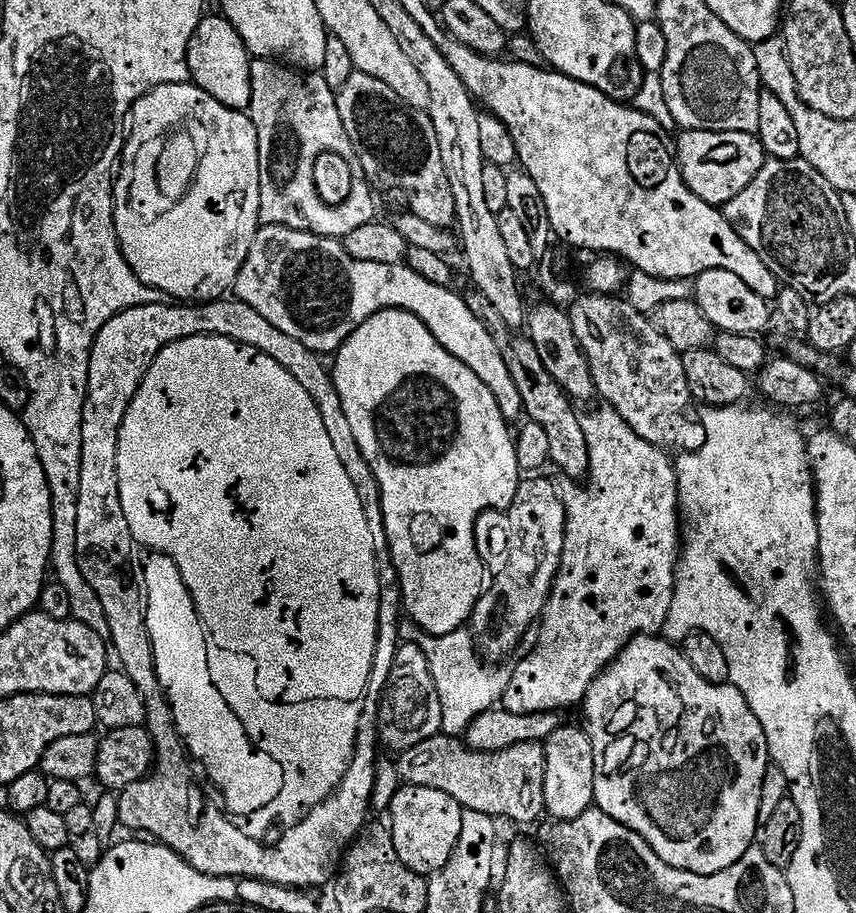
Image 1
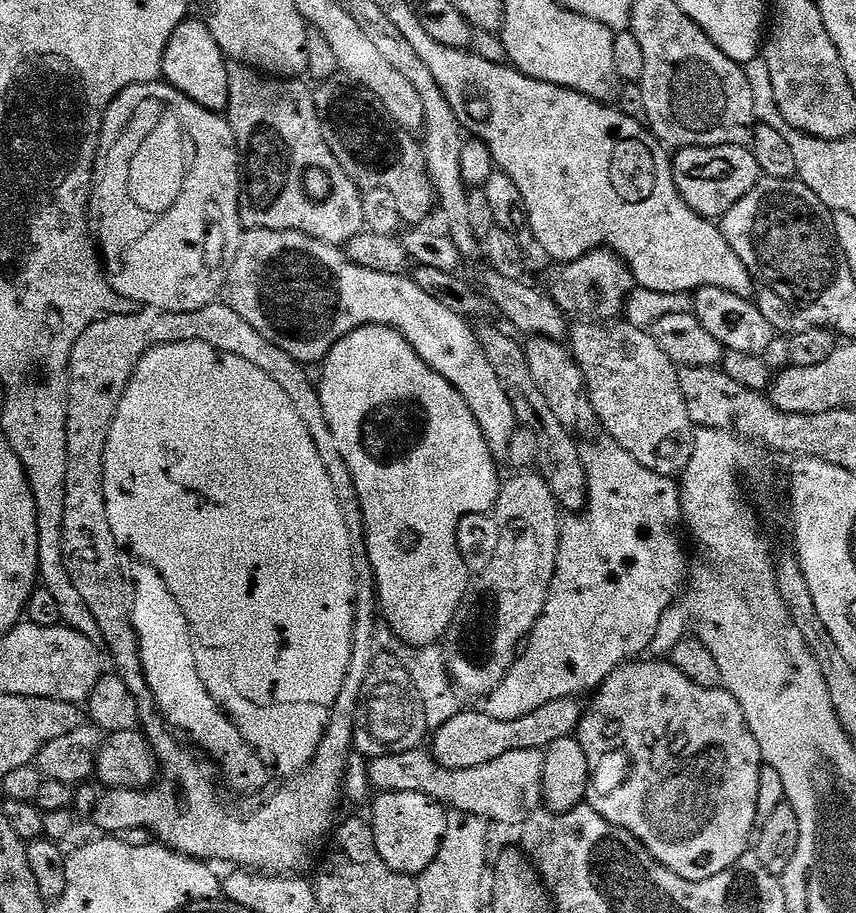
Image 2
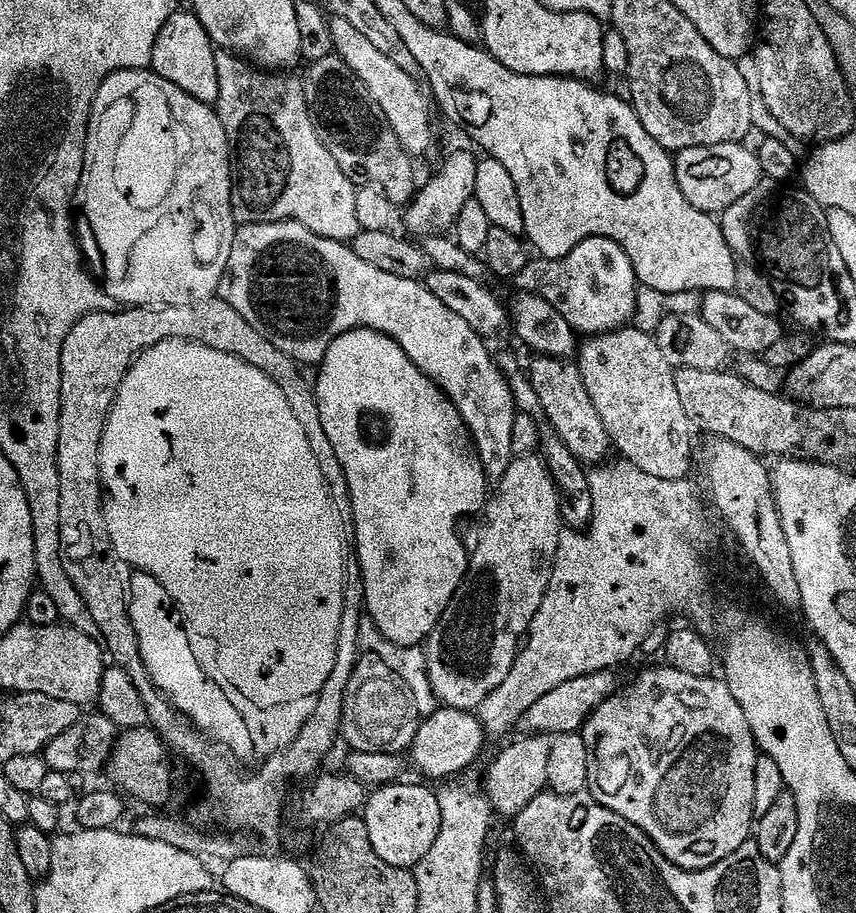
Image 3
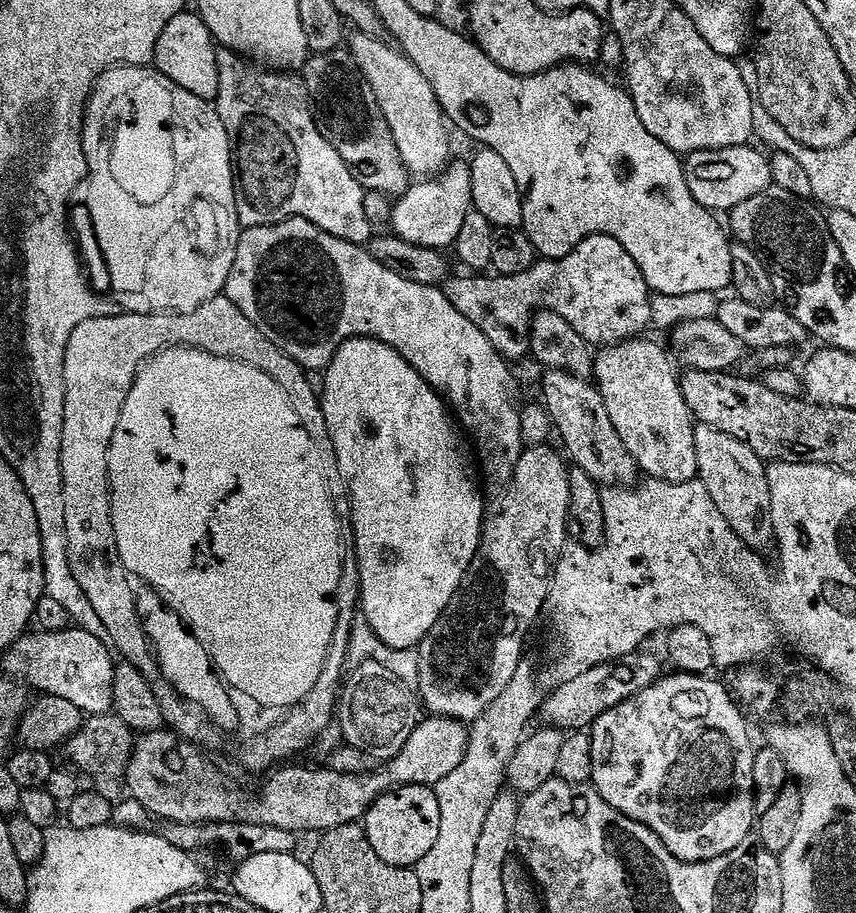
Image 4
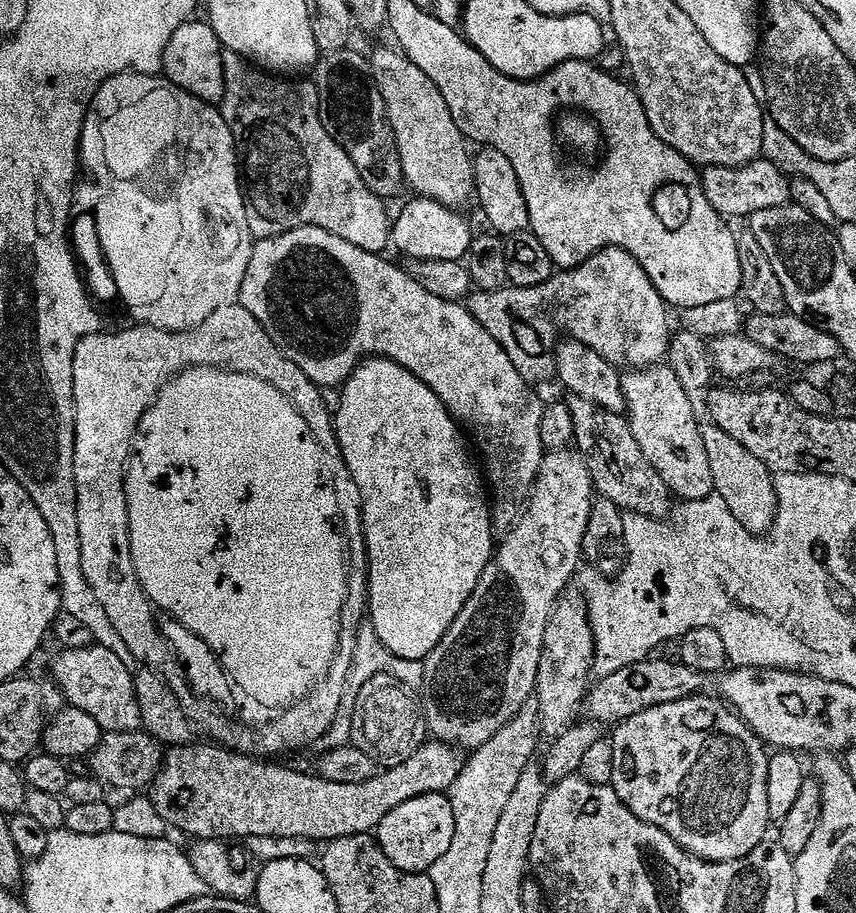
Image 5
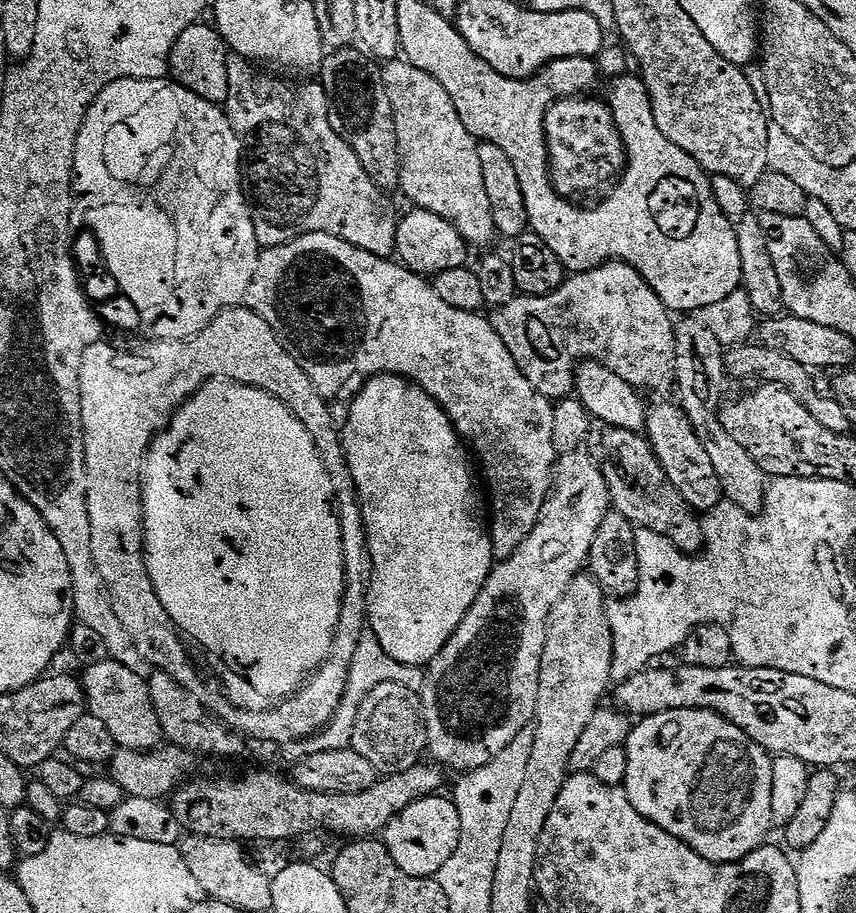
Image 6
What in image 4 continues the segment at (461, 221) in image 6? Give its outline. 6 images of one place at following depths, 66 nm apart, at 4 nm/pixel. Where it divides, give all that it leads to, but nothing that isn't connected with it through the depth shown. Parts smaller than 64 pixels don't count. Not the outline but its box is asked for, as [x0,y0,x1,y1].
[352,34,452,178]

